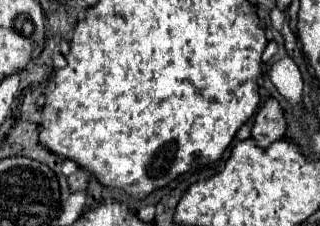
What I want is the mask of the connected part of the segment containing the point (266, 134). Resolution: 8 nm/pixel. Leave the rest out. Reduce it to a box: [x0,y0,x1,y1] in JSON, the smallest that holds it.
[251,99,287,149]

